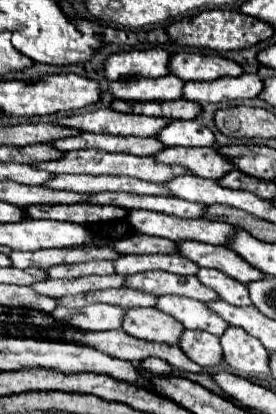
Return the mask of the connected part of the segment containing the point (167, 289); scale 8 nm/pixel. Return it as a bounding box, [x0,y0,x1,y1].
[127,271,219,303]

